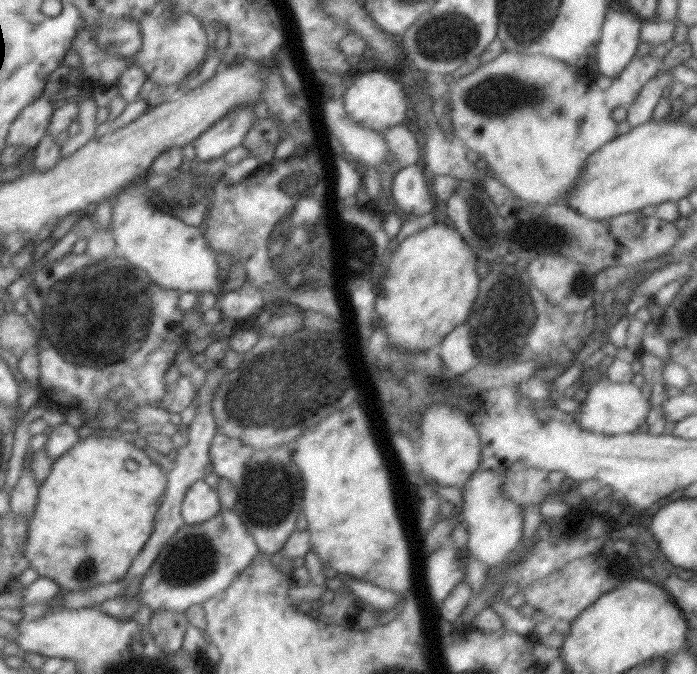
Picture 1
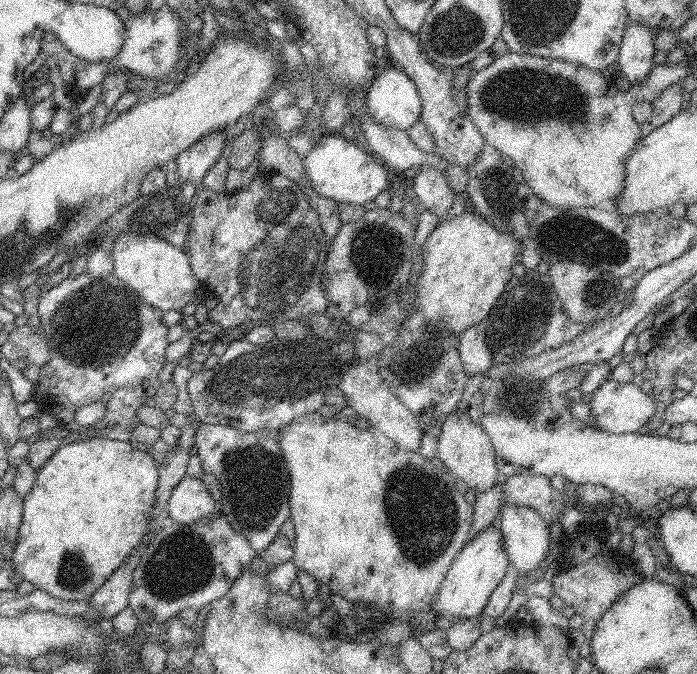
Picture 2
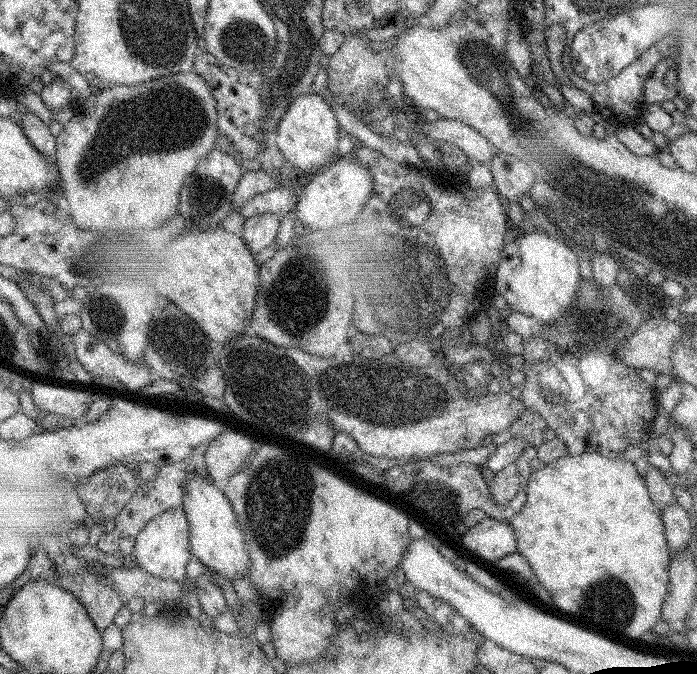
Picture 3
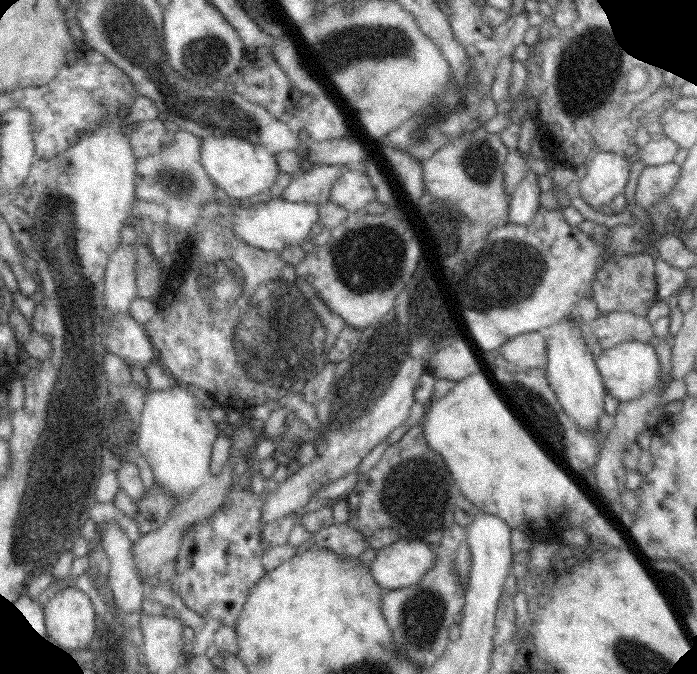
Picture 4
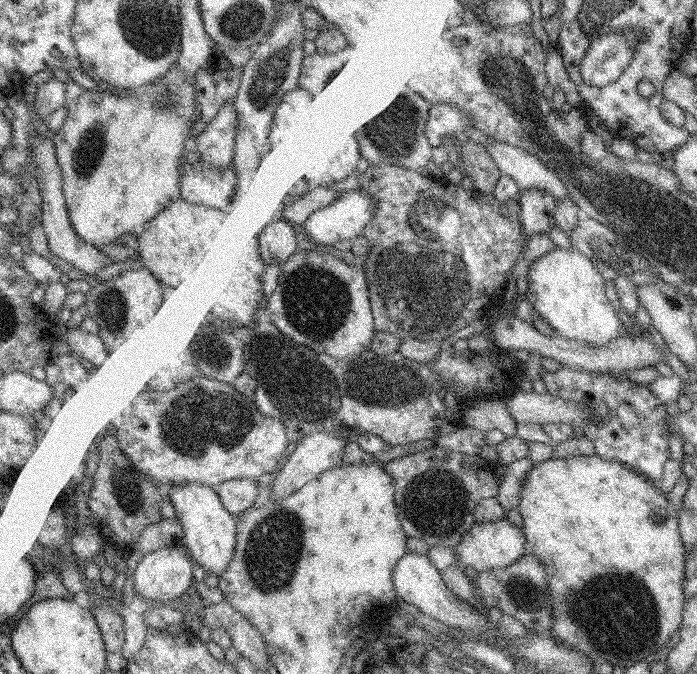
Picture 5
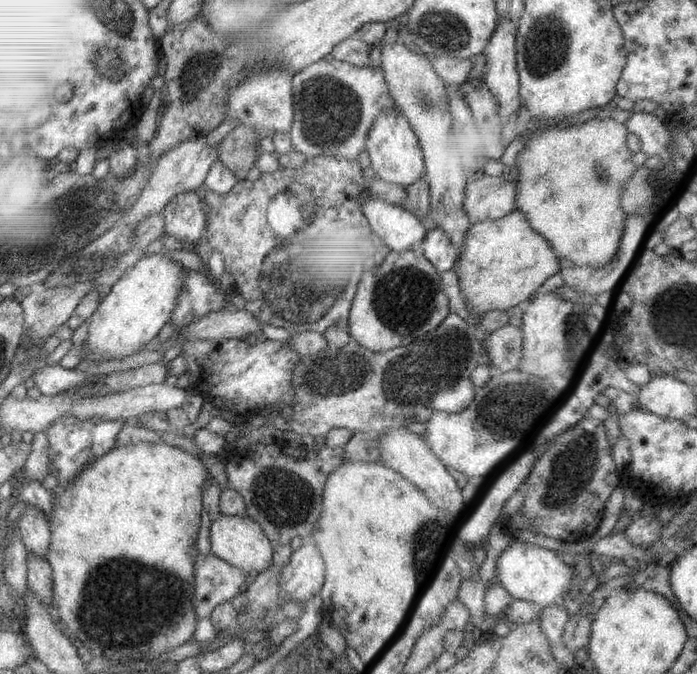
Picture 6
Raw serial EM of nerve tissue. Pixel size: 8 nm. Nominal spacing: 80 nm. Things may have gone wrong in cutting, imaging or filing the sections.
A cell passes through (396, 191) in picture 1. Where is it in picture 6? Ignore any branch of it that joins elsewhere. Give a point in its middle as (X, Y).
(437, 247)

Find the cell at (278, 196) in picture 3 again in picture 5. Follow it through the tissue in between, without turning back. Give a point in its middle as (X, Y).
(296, 211)

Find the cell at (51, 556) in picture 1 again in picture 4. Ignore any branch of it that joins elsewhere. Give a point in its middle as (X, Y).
(308, 632)

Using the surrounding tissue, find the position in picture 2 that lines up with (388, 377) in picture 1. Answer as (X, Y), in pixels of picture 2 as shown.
(411, 367)

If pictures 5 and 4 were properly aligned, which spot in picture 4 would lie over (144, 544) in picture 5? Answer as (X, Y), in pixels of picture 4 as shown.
(630, 331)

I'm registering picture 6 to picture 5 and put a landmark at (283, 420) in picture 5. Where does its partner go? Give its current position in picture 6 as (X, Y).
(442, 406)

